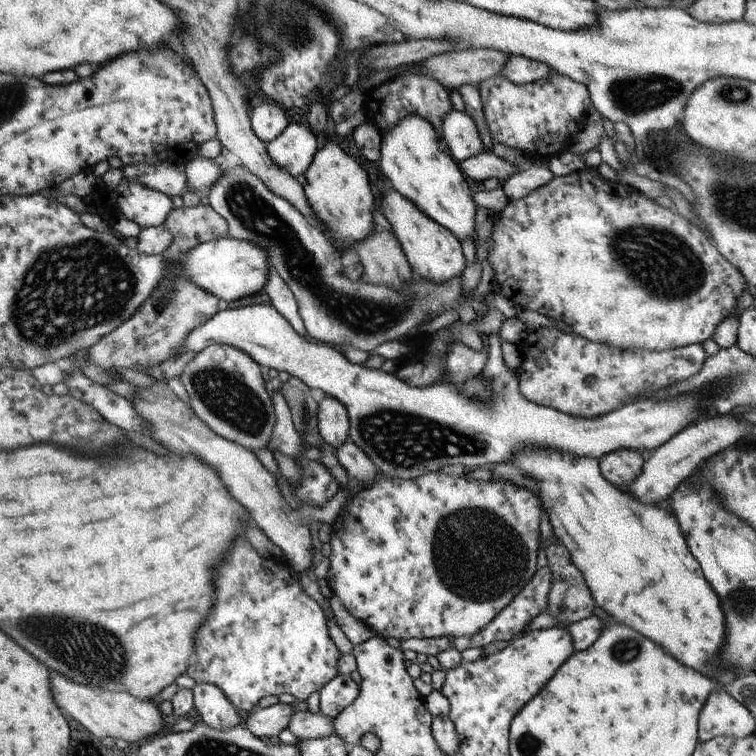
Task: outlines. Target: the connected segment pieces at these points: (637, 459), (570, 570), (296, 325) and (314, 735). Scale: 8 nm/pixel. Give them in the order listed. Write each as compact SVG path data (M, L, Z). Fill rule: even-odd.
M617 449L599 460L599 468L605 480L619 488L627 488L638 477L643 463L640 451Z
M561 544L543 546L552 576L545 612L552 614L558 622L571 624L588 617L595 604L581 574L569 562L567 550Z
M274 268L268 269L265 286L262 288L269 297L274 309L285 318L291 328L299 335L305 336L306 332L298 315L295 299L284 283L284 280L275 272Z
M295 711L287 729L297 740L322 739L334 734L332 720L321 712Z

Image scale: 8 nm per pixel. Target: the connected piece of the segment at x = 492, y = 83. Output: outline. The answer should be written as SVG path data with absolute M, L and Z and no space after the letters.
M551 72L539 80L520 85L513 84L497 74L483 79L476 84L475 88L482 95L482 111L493 144L500 142L509 148L517 148L533 159L551 160L563 152L568 152L568 142L571 136L583 129L587 123L586 109L591 106L585 85L555 72Z

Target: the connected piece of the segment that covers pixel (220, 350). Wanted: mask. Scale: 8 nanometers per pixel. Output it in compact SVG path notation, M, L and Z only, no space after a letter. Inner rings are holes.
M215 343L195 353L189 362L183 365L179 381L187 393L188 405L191 410L222 439L234 442L251 452L267 448L274 426L274 408L270 394L264 387L263 378L259 365L242 350L226 345Z

